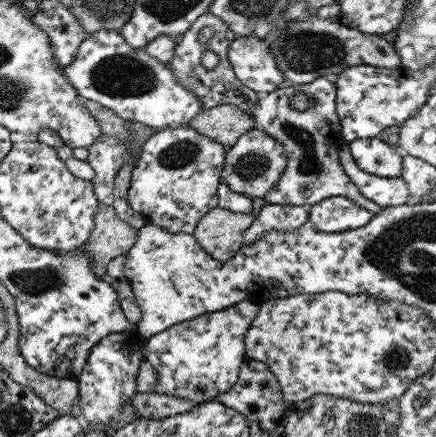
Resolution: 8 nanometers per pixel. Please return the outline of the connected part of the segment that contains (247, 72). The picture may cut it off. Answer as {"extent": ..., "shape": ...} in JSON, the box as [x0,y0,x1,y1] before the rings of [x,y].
{"extent":[228,34,285,96],"shape":[[[254,34],[232,41],[228,61],[238,80],[261,96],[285,85],[284,74],[268,52],[268,44]]]}

